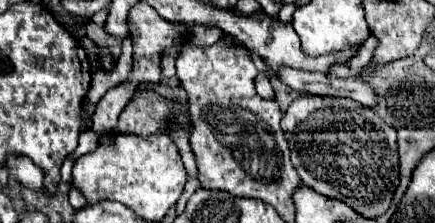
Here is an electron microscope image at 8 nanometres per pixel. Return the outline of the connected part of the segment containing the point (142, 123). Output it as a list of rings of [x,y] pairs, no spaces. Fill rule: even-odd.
[[[136,92],[130,104],[122,110],[118,118],[118,132],[148,136],[154,132],[164,132],[168,128],[166,118],[172,114],[168,100],[156,92]]]

